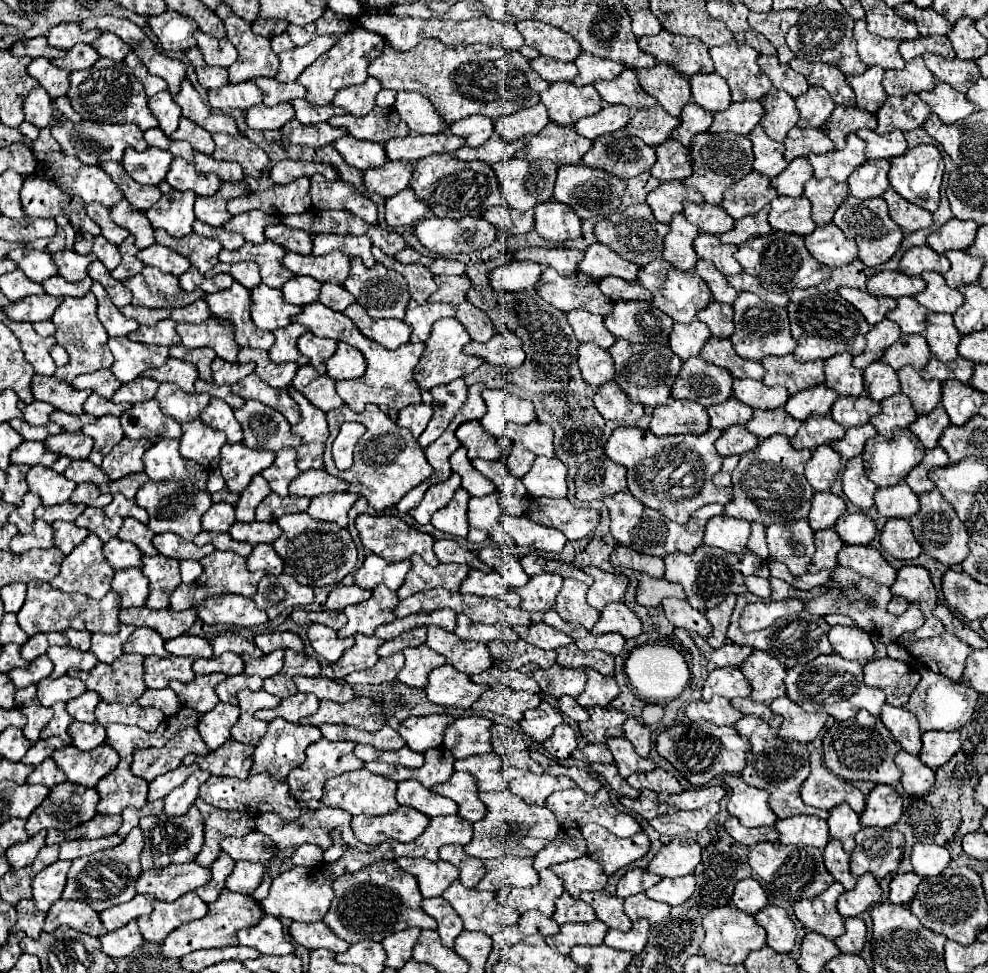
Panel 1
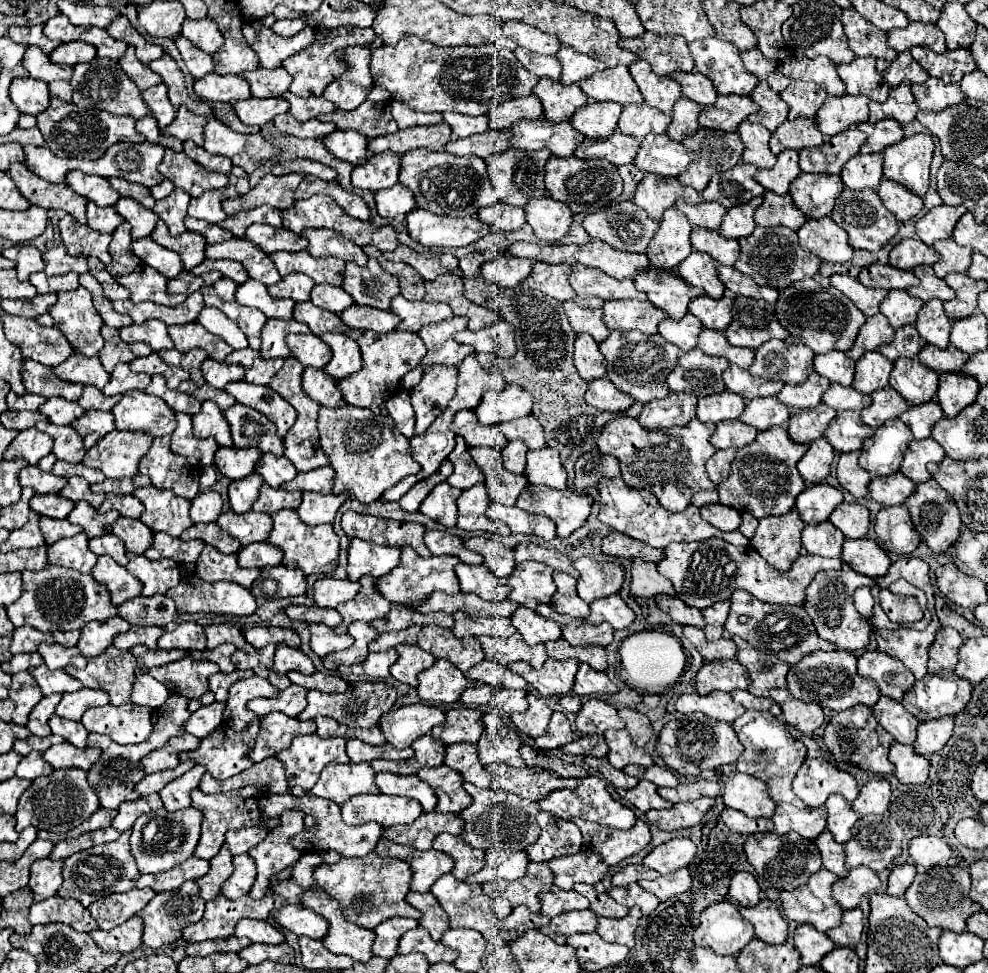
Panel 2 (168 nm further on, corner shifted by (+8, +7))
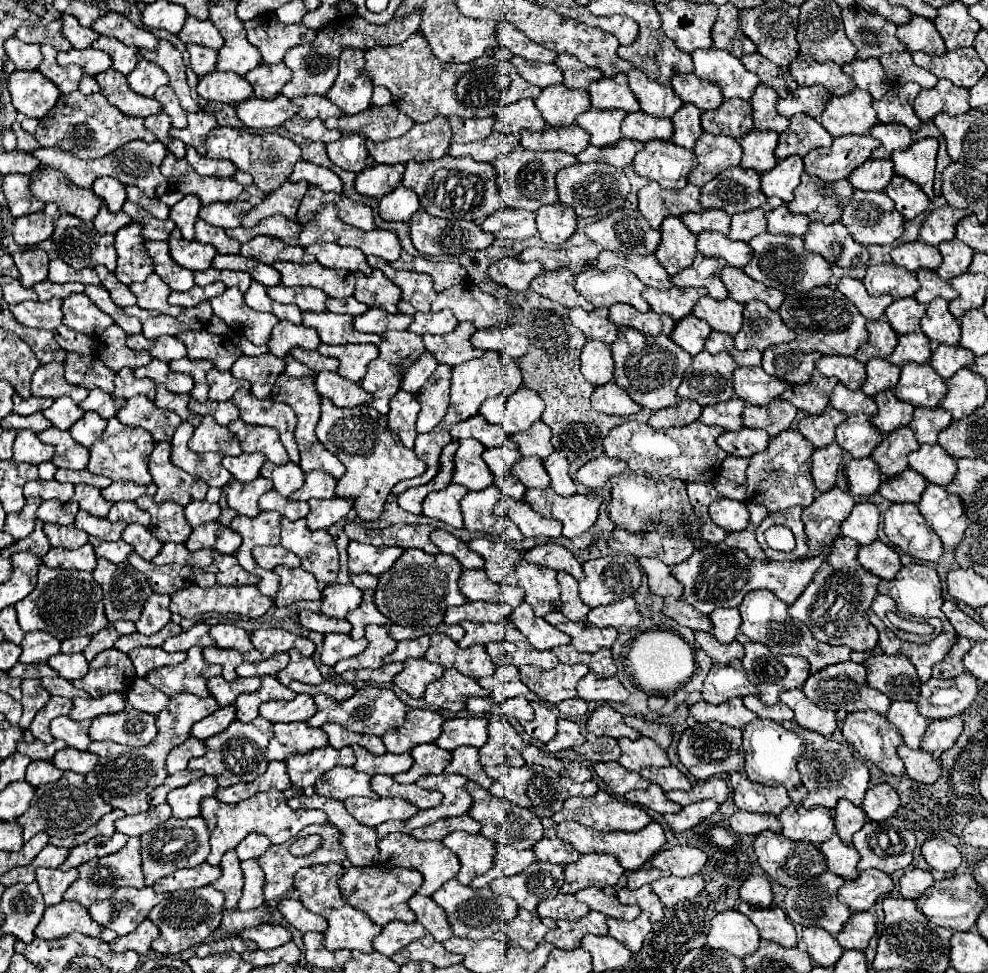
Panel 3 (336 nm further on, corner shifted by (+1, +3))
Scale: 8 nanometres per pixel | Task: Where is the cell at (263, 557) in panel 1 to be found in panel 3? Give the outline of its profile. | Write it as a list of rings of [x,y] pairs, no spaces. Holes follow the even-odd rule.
[[[276,545],[276,547],[254,547],[252,555],[256,559],[256,563],[264,569],[274,569],[278,565],[286,565],[286,567],[300,567],[300,559],[298,555],[286,551],[284,547]]]

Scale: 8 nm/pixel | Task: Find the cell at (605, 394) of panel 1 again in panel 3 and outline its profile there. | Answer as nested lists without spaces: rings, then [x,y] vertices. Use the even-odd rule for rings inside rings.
[[[606,383],[602,387],[596,387],[592,393],[592,407],[600,413],[606,415],[622,415],[622,417],[630,417],[634,413],[638,413],[642,407],[638,403],[634,403],[626,391],[622,391],[616,383]]]

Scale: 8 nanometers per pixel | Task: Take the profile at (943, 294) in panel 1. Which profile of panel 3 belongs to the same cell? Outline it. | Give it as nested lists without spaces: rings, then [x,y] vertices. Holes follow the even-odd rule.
[[[918,269],[916,277],[918,277],[918,283],[920,283],[920,289],[916,291],[914,297],[924,305],[934,301],[936,297],[942,297],[946,301],[952,301],[952,299],[958,297],[954,287],[950,283],[942,281],[934,269]]]

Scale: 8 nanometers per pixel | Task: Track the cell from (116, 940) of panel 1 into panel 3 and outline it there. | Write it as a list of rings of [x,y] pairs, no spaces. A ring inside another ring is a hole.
[[[144,921],[140,923],[132,933],[124,935],[124,937],[118,937],[114,943],[110,943],[110,947],[116,951],[116,953],[124,953],[124,951],[136,951],[138,955],[146,955],[150,951],[150,943],[160,935],[158,927],[152,923],[152,921]]]

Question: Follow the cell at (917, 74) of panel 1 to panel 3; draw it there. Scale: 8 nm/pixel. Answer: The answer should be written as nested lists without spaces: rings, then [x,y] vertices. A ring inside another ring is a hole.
[[[908,51],[882,55],[882,57],[880,57],[880,63],[882,63],[882,67],[886,69],[888,77],[890,77],[894,83],[898,83],[898,85],[908,83],[908,81],[914,81],[914,83],[922,85],[924,89],[930,89],[930,87],[934,87],[934,85],[938,83],[938,79],[936,79],[930,71],[926,71],[926,69],[914,65],[912,55],[910,55]]]

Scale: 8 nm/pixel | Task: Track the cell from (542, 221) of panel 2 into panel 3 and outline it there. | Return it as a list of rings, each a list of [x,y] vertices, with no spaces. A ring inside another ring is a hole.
[[[562,203],[544,205],[536,213],[536,227],[544,243],[562,245],[576,231],[576,213]]]

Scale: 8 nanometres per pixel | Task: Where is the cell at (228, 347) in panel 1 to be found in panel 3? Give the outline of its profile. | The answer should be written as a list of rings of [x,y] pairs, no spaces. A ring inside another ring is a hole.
[[[206,329],[202,331],[184,331],[176,335],[188,349],[190,359],[208,359],[218,371],[228,371],[234,361],[242,355],[240,347],[234,345],[230,337],[212,335]]]

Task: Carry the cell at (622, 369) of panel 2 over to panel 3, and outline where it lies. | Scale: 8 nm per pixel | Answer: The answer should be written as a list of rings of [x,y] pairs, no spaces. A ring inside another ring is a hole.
[[[630,327],[618,329],[618,339],[612,343],[614,355],[614,381],[640,405],[650,411],[674,407],[676,403],[676,389],[682,383],[686,367],[692,363],[692,357],[680,349],[670,337],[658,335],[642,335]]]

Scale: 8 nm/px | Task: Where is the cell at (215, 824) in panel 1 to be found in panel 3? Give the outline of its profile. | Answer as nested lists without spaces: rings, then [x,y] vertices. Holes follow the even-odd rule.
[[[264,791],[264,793],[258,793],[258,795],[254,795],[242,803],[236,803],[236,805],[226,805],[226,803],[218,801],[216,797],[208,797],[208,799],[202,799],[200,809],[202,809],[200,815],[204,817],[204,821],[210,829],[212,851],[206,859],[210,865],[218,865],[222,855],[228,849],[234,849],[248,833],[262,833],[272,843],[278,845],[278,843],[286,843],[286,841],[294,839],[298,835],[298,831],[306,825],[328,823],[326,815],[322,811],[308,811],[308,809],[294,811],[294,809],[290,809],[282,791]]]

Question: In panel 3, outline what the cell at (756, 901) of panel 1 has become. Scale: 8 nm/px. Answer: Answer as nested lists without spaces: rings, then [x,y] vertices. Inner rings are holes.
[[[750,875],[740,887],[740,899],[754,907],[770,907],[772,905],[772,887],[770,881],[760,875]]]

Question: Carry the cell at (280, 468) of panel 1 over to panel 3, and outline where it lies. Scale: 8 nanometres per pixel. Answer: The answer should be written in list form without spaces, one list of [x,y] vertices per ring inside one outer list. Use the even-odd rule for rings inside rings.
[[[266,461],[260,469],[260,475],[270,479],[274,483],[274,489],[282,495],[282,497],[288,497],[290,493],[294,493],[296,489],[302,487],[304,483],[304,473],[298,465],[294,463],[286,463],[286,465],[276,465],[276,463],[270,463]]]

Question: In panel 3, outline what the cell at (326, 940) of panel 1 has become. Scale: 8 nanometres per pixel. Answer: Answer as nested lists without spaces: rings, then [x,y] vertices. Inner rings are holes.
[[[280,899],[278,903],[278,911],[284,915],[284,919],[294,925],[300,933],[306,933],[306,931],[318,931],[318,933],[324,933],[326,931],[326,921],[316,915],[316,913],[310,913],[298,899]]]

